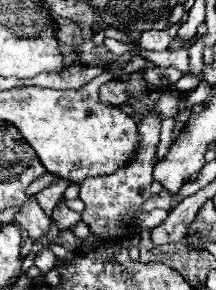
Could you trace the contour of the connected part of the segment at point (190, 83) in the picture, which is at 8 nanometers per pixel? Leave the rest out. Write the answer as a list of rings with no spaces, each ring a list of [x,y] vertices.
[[[191,74],[183,75],[182,78],[173,86],[174,91],[188,93],[193,91],[198,86],[200,78],[192,76]]]

